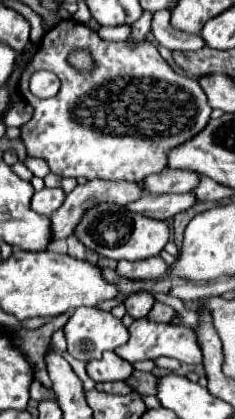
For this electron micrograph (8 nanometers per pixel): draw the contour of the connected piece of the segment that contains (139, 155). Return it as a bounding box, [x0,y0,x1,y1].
[19,20,211,182]

